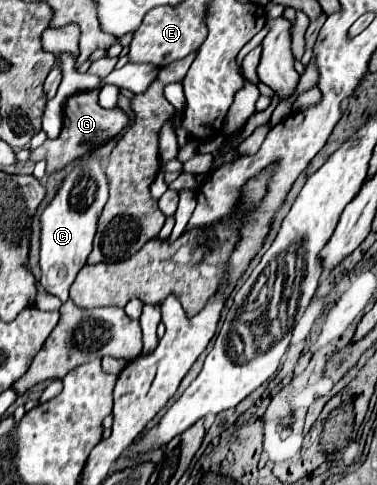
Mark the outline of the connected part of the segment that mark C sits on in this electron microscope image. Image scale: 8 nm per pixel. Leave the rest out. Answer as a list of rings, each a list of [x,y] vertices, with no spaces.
[[[98,160],[76,166],[60,186],[56,198],[42,212],[42,236],[40,236],[40,284],[56,294],[65,303],[69,298],[70,282],[74,282],[80,268],[86,266],[86,260],[92,252],[94,236],[98,230],[98,218],[108,200],[106,174]]]

